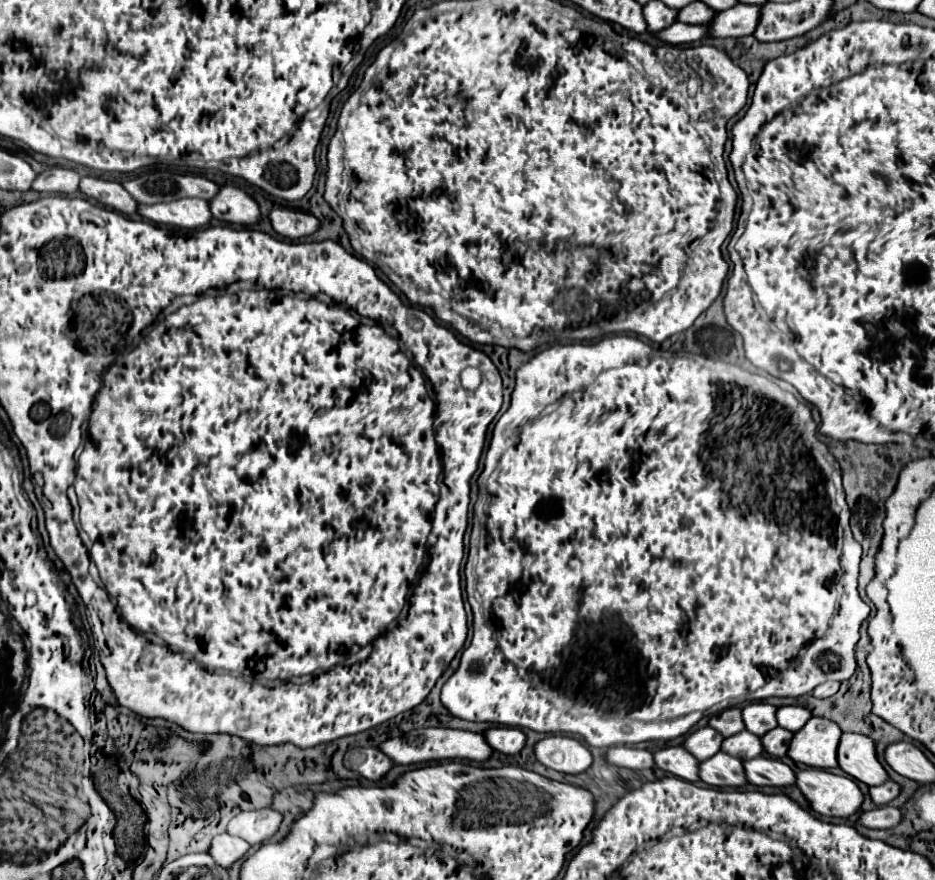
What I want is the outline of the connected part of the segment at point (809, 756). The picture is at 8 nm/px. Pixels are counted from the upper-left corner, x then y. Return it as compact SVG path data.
M810 717L810 721L806 721L806 725L792 735L786 755L794 763L802 763L808 767L838 767L836 749L840 735L842 731L834 721Z

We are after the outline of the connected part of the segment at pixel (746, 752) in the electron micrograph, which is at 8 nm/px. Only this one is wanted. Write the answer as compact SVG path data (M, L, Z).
M740 731L740 733L724 739L722 741L722 751L736 757L736 759L742 759L742 761L764 753L758 735L752 735L748 731Z

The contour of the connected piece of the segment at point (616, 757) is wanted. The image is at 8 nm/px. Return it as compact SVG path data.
M610 747L604 753L604 761L608 765L632 769L632 771L642 771L642 769L654 767L652 753L646 749L634 749L634 747Z

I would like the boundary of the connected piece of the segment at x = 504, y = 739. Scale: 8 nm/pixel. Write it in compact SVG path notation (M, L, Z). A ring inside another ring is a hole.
M490 727L482 733L486 741L490 741L490 747L494 751L500 751L504 755L516 755L526 743L526 737L522 731L514 727Z

